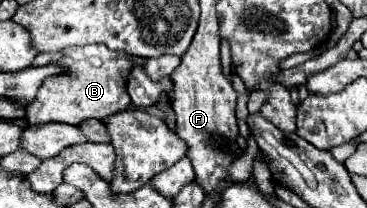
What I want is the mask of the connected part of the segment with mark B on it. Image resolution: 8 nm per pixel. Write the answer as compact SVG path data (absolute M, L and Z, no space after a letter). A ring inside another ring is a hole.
M94 44L84 48L64 48L62 52L64 58L58 64L70 72L60 74L60 78L48 78L48 82L40 86L36 102L26 108L24 120L28 126L42 126L48 122L66 122L78 126L90 118L104 122L108 116L130 106L130 98L124 90L124 80L134 64L128 60L128 56L124 56L124 52L114 52L106 46Z

